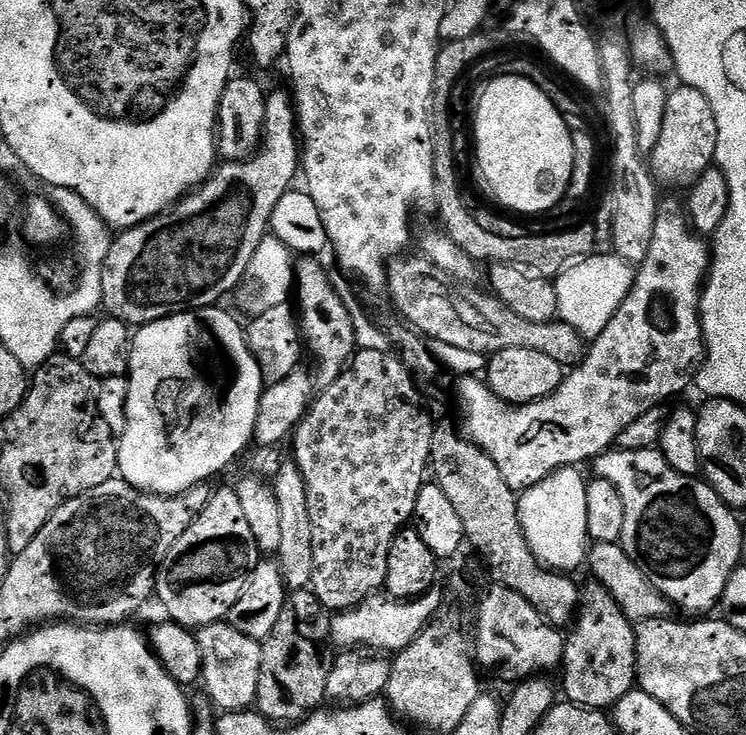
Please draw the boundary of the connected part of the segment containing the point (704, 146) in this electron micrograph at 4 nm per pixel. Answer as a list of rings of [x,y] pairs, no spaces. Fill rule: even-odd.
[[[677,85],[667,96],[661,137],[648,158],[649,171],[657,185],[691,187],[701,173],[715,163],[717,142],[714,110],[706,96],[694,87]]]

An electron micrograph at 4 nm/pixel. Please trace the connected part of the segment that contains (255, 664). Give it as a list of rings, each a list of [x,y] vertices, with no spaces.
[[[227,622],[207,624],[196,632],[196,641],[202,650],[202,685],[208,699],[225,714],[251,709],[256,702],[258,674],[262,666],[261,641],[246,638],[242,630],[234,630],[234,626]]]

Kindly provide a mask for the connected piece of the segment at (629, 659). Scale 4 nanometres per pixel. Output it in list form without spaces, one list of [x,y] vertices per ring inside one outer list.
[[[592,580],[581,589],[577,615],[570,631],[560,667],[564,672],[560,681],[563,697],[569,703],[597,710],[615,707],[636,684],[637,642],[633,623],[614,602],[613,596]]]

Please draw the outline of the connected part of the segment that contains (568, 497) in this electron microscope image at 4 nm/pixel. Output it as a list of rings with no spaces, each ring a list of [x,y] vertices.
[[[573,466],[570,468],[560,468],[557,472],[552,472],[542,482],[538,482],[534,487],[528,488],[519,497],[520,505],[520,525],[524,531],[526,542],[538,558],[538,562],[545,568],[554,572],[565,574],[575,573],[575,568],[585,563],[586,553],[590,548],[588,531],[586,530],[586,480],[580,477],[581,469]]]

